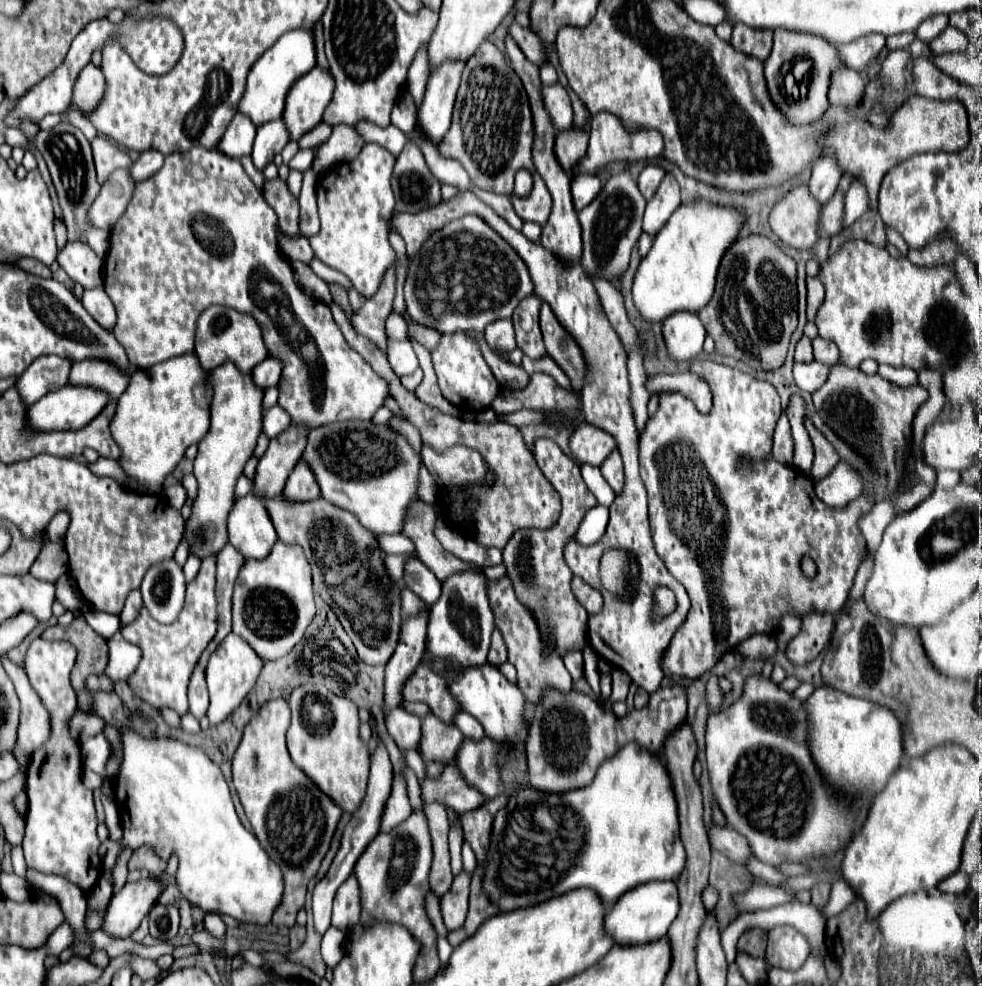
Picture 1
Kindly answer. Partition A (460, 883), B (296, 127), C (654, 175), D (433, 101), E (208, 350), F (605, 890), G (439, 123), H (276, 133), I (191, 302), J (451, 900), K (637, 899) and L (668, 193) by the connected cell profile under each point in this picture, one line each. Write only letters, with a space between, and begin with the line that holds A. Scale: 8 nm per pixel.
A J
B
C
D G
E
F
H
I
K
L

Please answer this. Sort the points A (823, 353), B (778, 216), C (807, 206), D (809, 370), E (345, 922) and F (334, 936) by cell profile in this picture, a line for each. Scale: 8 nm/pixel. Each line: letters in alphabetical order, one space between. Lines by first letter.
A
B C
D
E
F

